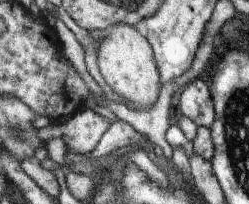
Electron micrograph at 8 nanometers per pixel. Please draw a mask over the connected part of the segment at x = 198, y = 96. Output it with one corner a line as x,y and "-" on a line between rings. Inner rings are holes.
198,78
184,84
176,95
175,112
190,118
198,128
210,128
215,119
215,110
209,85

